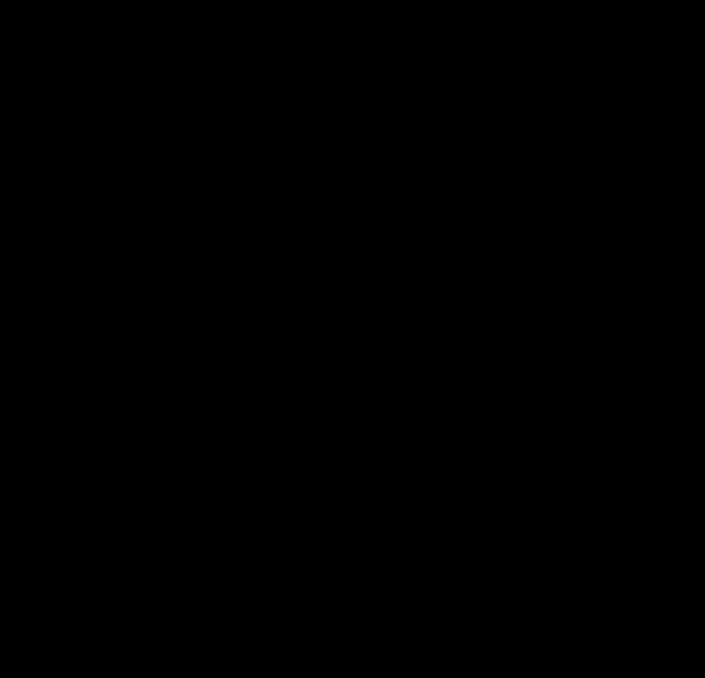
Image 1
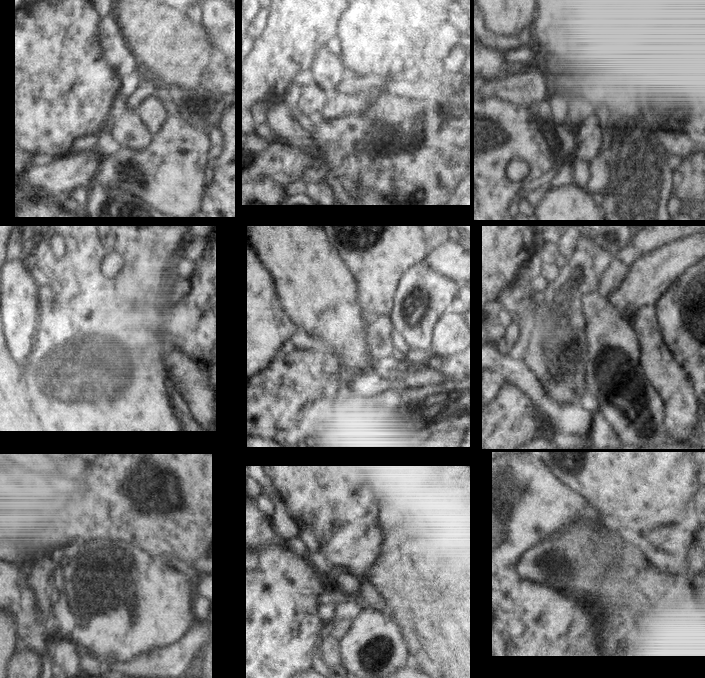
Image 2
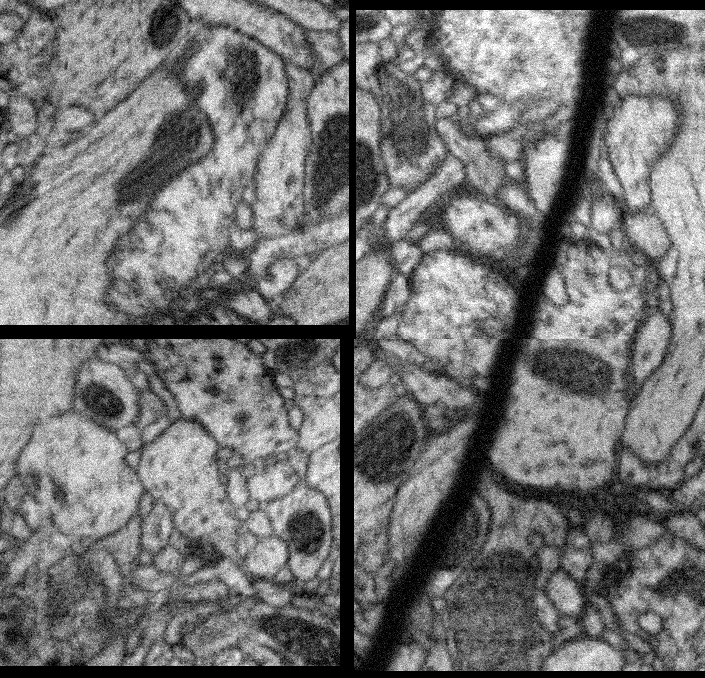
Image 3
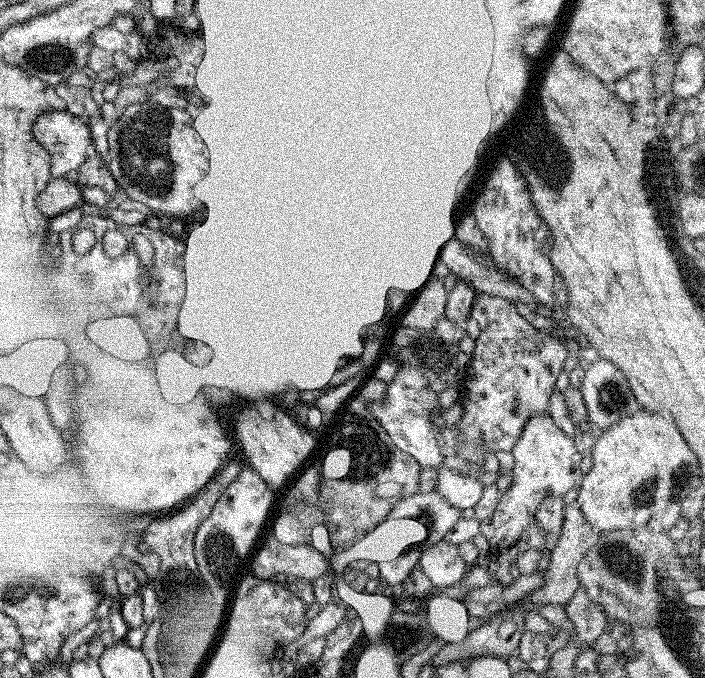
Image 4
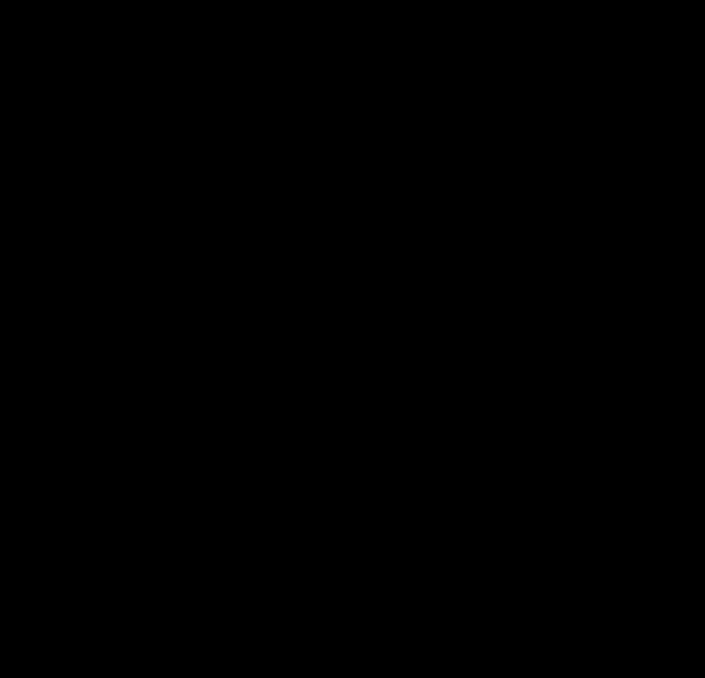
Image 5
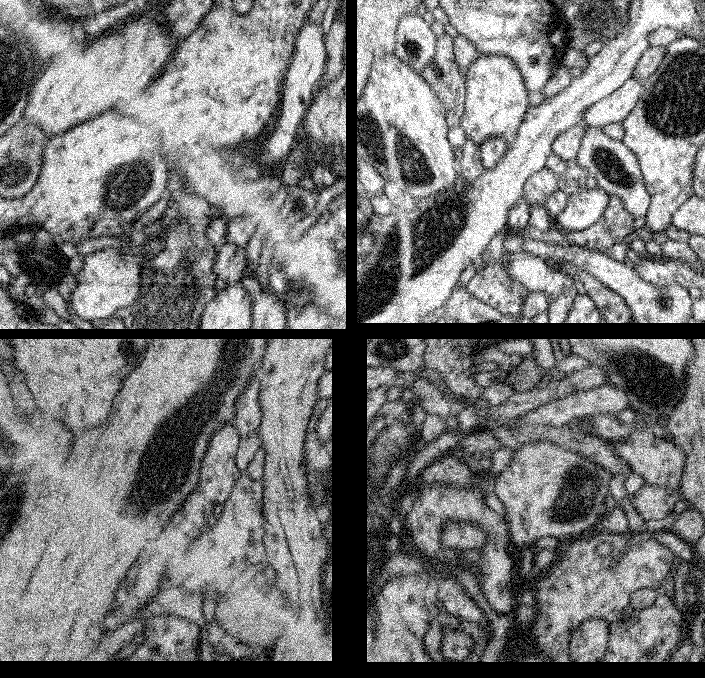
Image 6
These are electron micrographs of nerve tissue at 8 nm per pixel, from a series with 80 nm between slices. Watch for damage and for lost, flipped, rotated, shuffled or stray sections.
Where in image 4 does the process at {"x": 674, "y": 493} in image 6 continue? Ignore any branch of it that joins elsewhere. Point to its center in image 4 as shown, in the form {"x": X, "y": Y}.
{"x": 94, "y": 173}

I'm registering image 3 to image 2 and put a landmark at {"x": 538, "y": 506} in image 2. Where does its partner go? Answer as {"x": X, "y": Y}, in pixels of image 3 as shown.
{"x": 194, "y": 69}

